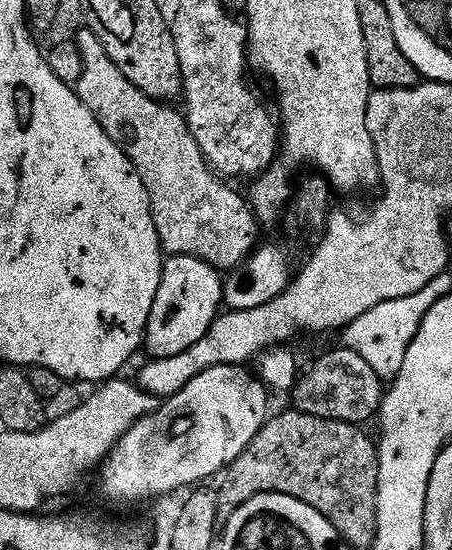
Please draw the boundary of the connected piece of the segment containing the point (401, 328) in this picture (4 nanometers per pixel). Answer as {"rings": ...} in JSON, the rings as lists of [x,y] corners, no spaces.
{"rings":[[[432,289],[420,290],[419,292],[400,298],[399,300],[387,300],[371,312],[365,312],[359,320],[355,320],[346,326],[343,331],[344,349],[359,352],[367,364],[376,372],[382,380],[392,380],[397,377],[397,373],[403,368],[403,360],[407,357],[407,350],[415,340],[419,328],[423,324],[425,317],[435,303],[435,295]]]}

